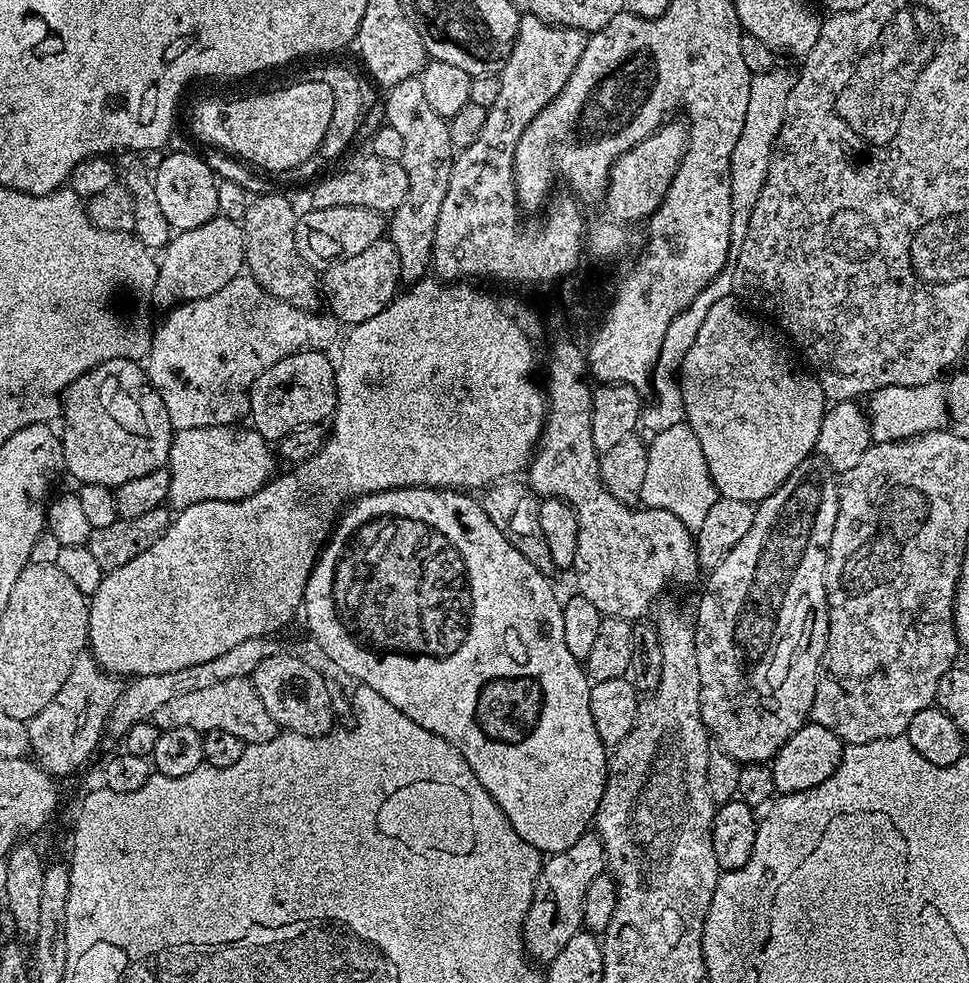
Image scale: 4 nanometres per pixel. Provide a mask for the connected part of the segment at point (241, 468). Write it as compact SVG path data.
M248 426L194 427L175 431L166 465L171 474L167 503L171 509L180 511L198 502L250 497L273 477L274 460L273 449L267 440Z

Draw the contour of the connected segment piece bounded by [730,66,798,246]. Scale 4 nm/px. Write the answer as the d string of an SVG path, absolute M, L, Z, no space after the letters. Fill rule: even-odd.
M777 66L766 74L753 76L750 82L750 102L746 106L746 122L742 122L742 134L738 134L734 154L730 154L730 194L732 195L730 234L733 245L739 246L746 238L754 202L758 202L758 194L762 194L762 186L766 186L772 151L776 148L776 139L782 130L782 122L786 114L786 98L790 98L790 90L794 90L797 75L795 67Z

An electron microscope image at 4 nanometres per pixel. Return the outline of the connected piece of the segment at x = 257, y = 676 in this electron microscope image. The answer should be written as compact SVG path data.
M278 650L270 658L262 658L262 662L258 662L250 679L270 718L281 729L303 736L326 736L333 731L330 695L317 665L307 664L300 656L291 656L284 650Z

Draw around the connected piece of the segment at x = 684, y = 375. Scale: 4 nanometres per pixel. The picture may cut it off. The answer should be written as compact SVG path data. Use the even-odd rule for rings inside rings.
M735 295L727 296L718 302L714 302L714 306L710 306L710 310L706 313L706 319L702 322L701 329L698 330L698 338L694 338L694 346L690 346L690 354L686 354L686 362L682 362L680 367L680 385L682 386L686 422L694 430L694 434L702 446L702 452L706 458L706 466L710 470L710 478L714 482L717 493L720 496L738 498L738 502L750 502L753 505L765 500L770 494L774 494L774 490L778 490L778 486L782 486L782 482L786 482L789 474L806 457L813 455L818 442L818 430L822 430L822 418L826 411L826 401L822 386L801 361L800 365L792 357L793 349L790 347L789 341L775 327L773 327L774 329L767 328L763 324L763 322L765 323L763 319L760 319L760 321L755 320L755 318L760 319L753 315Z

